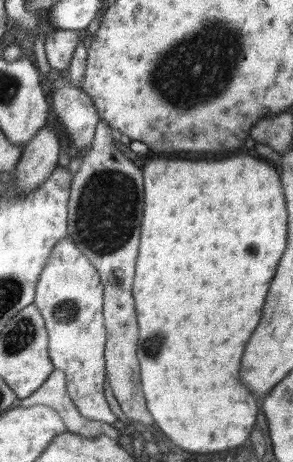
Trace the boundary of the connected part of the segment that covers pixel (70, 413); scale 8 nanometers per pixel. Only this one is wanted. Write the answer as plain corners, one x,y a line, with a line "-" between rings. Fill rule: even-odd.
54,368
42,386
35,390
28,398
18,400
18,406
28,408
34,405
44,405
57,410
68,431
95,439
106,435
118,444
120,434
118,429
108,423
84,418
76,408
67,391
64,371

